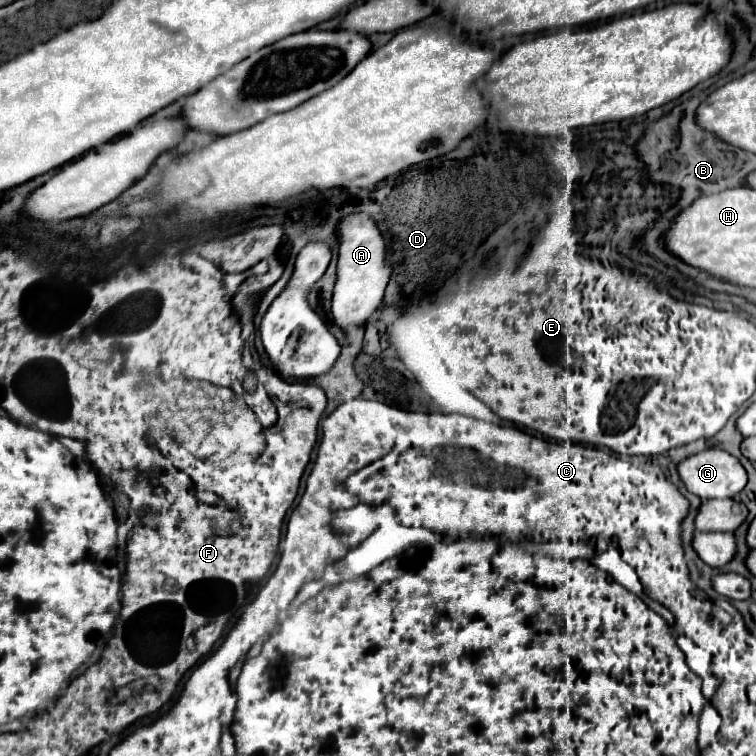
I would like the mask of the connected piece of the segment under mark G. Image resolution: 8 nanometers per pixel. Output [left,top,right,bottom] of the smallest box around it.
[677,448,747,500]

